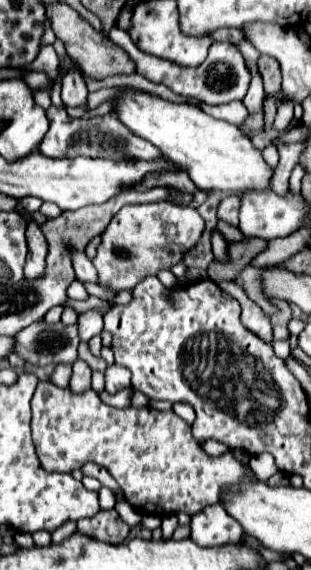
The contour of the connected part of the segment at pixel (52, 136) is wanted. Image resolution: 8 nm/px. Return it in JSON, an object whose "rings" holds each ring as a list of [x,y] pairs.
{"rings":[[[49,106],[47,108],[49,118],[49,132],[43,138],[39,152],[47,154],[49,158],[75,158],[75,156],[87,156],[87,158],[165,158],[161,150],[155,150],[145,138],[137,138],[137,134],[127,132],[127,126],[115,118],[115,114],[95,116],[93,118],[71,118],[67,114],[65,106]]]}

